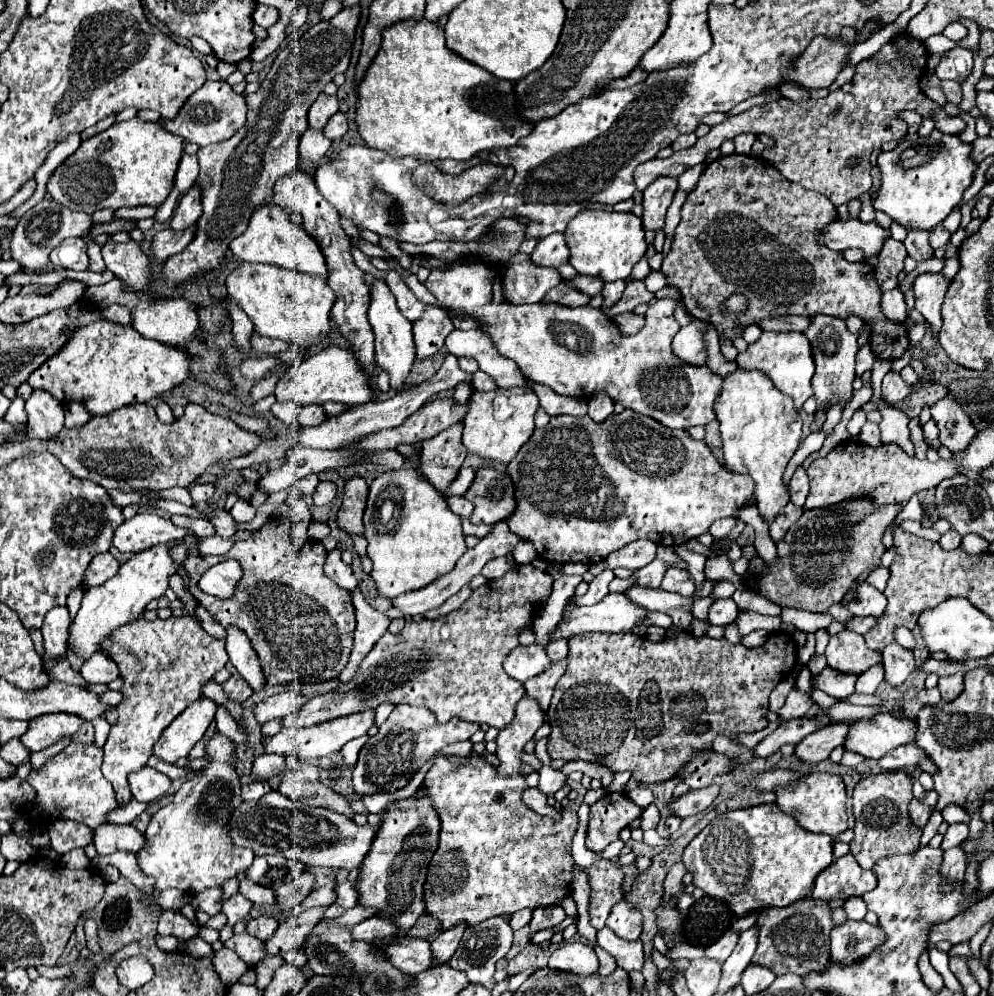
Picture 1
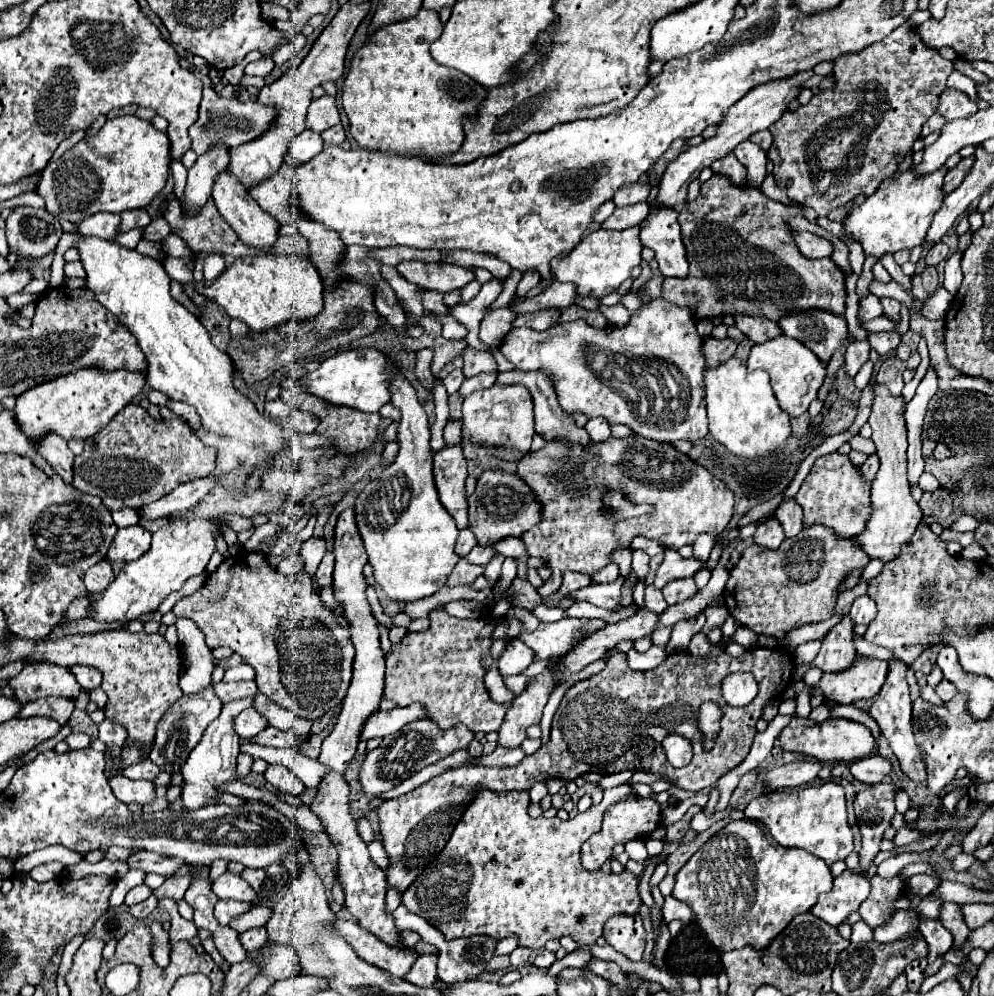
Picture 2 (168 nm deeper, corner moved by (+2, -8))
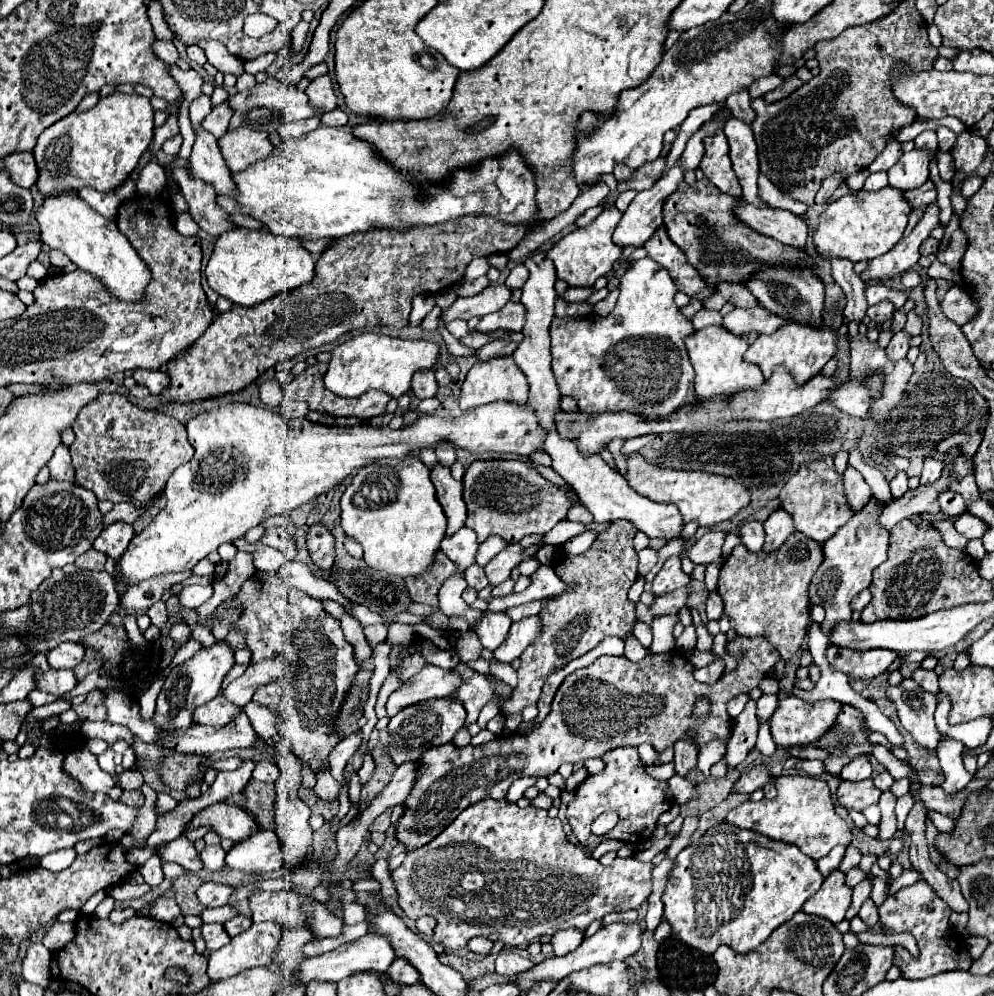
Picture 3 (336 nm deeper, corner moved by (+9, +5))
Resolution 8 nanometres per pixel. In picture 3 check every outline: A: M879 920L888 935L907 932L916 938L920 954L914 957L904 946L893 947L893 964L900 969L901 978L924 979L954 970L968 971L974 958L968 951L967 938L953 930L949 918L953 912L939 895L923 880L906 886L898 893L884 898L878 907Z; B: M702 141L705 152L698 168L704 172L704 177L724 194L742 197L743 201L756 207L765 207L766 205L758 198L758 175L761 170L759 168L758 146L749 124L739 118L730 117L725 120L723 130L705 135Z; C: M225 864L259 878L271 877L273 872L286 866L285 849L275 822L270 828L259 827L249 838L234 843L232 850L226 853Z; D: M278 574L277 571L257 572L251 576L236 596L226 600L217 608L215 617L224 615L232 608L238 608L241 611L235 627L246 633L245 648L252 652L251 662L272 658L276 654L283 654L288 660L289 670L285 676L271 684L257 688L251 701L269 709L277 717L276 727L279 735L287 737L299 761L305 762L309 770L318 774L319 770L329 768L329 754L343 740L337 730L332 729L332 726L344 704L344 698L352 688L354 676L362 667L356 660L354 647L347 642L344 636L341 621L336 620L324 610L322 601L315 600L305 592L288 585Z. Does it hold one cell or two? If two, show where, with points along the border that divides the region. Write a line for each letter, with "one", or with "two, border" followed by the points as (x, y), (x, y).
A: one
B: two, border (723, 130), (731, 167), (742, 190), (741, 196)
C: one
D: one

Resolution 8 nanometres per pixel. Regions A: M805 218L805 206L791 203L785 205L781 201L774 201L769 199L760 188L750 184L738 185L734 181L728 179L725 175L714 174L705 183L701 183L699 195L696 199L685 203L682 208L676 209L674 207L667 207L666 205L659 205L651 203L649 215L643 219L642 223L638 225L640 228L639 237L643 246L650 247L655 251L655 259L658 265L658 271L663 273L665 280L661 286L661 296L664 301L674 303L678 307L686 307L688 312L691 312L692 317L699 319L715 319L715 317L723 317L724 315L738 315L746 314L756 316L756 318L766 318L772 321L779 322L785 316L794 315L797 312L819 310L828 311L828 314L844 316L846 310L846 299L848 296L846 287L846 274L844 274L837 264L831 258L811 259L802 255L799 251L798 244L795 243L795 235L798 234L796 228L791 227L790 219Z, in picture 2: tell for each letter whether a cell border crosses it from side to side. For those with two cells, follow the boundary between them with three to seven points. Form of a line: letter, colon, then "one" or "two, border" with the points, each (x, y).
A: two, border (679, 209), (677, 222), (685, 250), (687, 274), (682, 277), (665, 277)

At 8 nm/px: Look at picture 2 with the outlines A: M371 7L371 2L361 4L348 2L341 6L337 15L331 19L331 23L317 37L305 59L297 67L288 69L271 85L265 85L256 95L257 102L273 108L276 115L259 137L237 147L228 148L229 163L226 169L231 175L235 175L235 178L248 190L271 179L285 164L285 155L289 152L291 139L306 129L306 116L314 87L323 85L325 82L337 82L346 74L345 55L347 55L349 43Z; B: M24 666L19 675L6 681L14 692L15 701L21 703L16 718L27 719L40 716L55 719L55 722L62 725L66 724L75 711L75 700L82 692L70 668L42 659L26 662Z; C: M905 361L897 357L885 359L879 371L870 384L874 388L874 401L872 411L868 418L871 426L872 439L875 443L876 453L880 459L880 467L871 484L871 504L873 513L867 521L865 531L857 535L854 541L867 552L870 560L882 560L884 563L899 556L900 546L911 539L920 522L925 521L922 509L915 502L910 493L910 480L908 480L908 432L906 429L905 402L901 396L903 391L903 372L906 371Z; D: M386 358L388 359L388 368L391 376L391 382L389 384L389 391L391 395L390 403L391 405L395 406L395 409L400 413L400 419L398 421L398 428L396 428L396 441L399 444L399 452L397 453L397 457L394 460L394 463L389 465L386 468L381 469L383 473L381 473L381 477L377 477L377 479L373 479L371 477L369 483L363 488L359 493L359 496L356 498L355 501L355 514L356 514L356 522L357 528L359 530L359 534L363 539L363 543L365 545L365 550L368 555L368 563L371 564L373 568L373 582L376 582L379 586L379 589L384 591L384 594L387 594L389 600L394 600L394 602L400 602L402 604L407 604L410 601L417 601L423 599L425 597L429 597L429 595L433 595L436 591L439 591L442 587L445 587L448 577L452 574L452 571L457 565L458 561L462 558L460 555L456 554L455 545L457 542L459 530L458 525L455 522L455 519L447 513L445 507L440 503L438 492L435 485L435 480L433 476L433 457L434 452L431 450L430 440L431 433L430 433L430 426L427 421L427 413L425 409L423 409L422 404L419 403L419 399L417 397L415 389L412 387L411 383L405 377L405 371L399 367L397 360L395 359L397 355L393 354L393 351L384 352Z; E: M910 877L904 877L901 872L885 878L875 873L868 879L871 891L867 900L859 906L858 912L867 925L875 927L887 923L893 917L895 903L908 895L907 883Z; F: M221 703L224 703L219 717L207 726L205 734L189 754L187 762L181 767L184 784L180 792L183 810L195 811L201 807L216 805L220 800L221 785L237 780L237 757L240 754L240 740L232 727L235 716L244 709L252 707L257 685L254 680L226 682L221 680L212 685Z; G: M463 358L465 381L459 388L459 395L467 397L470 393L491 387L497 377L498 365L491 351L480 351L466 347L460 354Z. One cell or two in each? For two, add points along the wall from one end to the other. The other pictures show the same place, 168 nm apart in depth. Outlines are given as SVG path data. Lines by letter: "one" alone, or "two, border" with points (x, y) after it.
A: one
B: two, border (74, 700), (69, 697), (50, 695), (21, 703)
C: two, border (873, 379), (884, 386), (895, 397), (900, 396)
D: one
E: one
F: two, border (253, 697), (238, 698), (224, 704)
G: two, border (496, 373), (480, 373), (466, 377)

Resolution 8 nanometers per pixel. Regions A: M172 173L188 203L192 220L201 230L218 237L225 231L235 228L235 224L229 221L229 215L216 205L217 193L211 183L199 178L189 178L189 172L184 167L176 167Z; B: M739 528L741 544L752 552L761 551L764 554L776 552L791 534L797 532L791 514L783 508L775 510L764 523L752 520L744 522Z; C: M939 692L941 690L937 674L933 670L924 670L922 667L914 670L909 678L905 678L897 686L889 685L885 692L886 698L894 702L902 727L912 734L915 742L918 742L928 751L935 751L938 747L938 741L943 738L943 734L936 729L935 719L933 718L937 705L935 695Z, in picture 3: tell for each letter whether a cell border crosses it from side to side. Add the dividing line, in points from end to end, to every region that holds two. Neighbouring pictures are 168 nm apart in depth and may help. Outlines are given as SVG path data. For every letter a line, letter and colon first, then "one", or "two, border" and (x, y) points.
A: one
B: two, border (763, 523), (764, 540), (761, 551)
C: two, border (909, 678), (911, 677), (923, 689), (935, 694)

